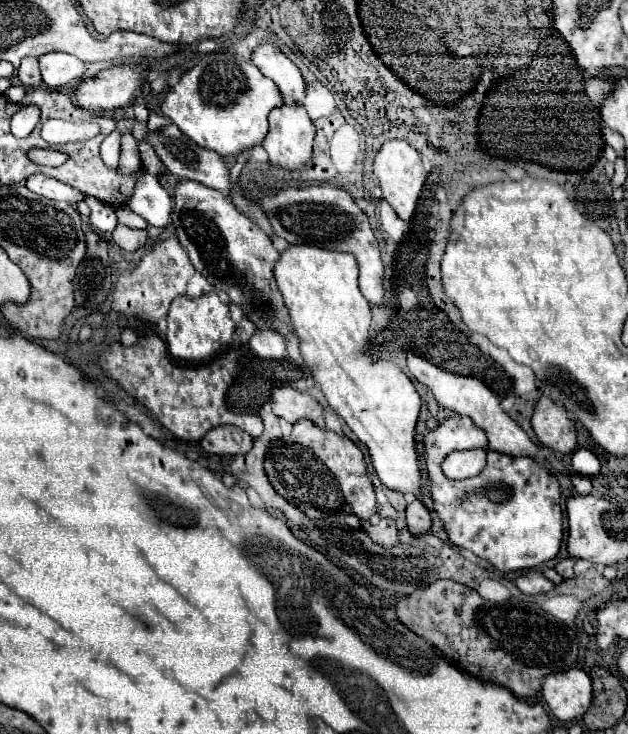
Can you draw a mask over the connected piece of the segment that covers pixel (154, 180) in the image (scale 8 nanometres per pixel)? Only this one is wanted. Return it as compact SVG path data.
M140 171L134 185L134 195L126 201L126 207L142 215L150 225L164 227L170 219L172 197L162 187L158 177L150 175L148 171Z

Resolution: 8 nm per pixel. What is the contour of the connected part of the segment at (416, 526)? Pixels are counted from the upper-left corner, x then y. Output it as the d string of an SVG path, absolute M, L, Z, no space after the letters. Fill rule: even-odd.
M412 501L406 507L406 523L410 533L422 537L422 533L432 531L432 513L422 505L422 501Z

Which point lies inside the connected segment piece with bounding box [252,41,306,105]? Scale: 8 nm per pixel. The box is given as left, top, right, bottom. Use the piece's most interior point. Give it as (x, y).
(268, 58)

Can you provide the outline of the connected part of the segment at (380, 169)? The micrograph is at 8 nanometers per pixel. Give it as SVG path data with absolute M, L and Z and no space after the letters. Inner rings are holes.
M388 141L378 151L378 155L374 159L374 175L380 181L382 197L390 203L390 207L396 211L396 215L402 221L410 221L414 211L416 211L418 197L420 197L420 191L422 191L424 181L426 181L426 171L422 167L418 151L414 147L408 149L408 143L404 143L404 141Z

